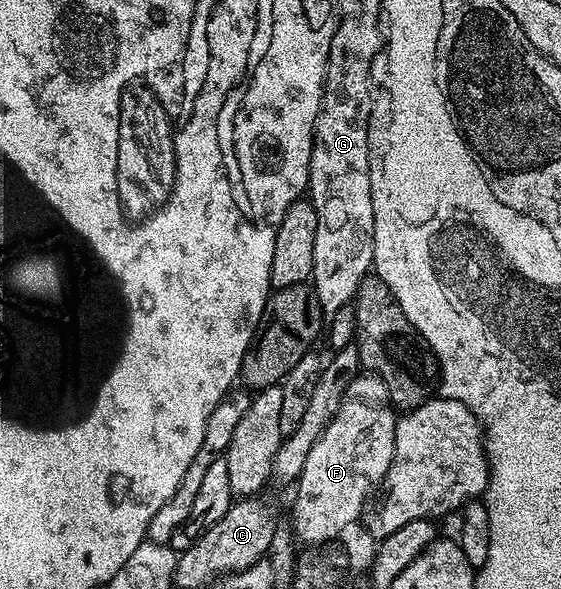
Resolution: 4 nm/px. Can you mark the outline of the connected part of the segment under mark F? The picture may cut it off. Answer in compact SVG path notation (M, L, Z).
M369 371L352 377L352 381L346 386L342 402L338 406L338 414L332 421L324 425L323 434L318 438L318 442L314 442L314 446L306 458L306 466L298 477L300 493L297 494L296 501L292 504L290 527L299 543L301 540L304 546L327 545L329 542L335 541L332 539L347 524L354 523L356 519L357 523L361 519L362 513L373 495L372 487L375 484L377 487L383 481L392 464L397 419L398 412L386 390L384 379Z

